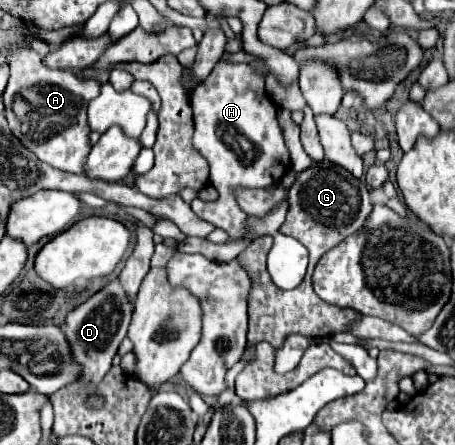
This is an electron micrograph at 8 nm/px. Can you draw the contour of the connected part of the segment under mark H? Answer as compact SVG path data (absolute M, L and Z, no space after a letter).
M219 62L207 80L193 90L191 108L195 114L195 134L191 144L207 160L211 170L209 182L219 192L219 198L214 202L195 198L191 208L201 220L211 222L213 226L225 230L233 240L239 240L249 234L249 226L247 214L237 204L235 190L269 188L279 182L289 168L289 153L290 167L297 173L314 162L302 147L300 128L292 120L290 111L281 108L277 115L277 106L269 96L265 96L263 78L249 64Z

